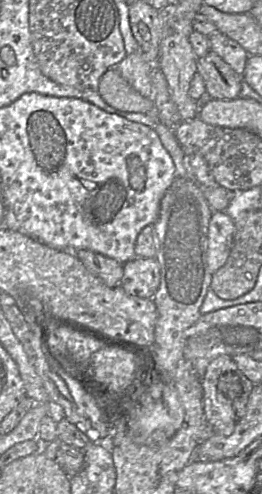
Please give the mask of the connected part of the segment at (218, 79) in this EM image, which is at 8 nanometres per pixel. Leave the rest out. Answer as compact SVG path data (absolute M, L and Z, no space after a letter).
M214 52L197 60L197 72L205 82L206 91L213 99L239 97L244 78Z

